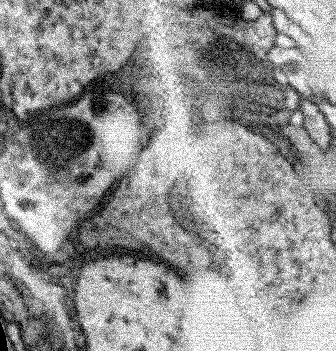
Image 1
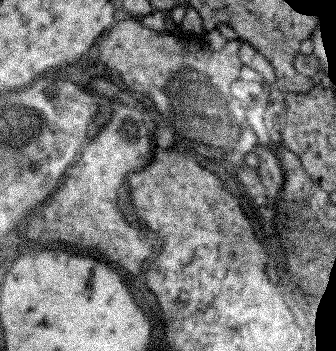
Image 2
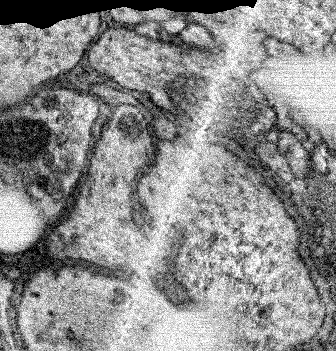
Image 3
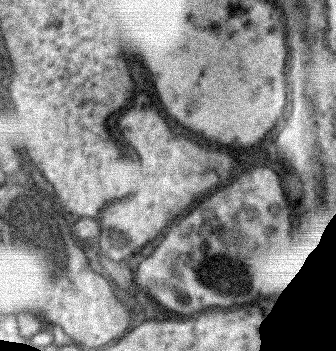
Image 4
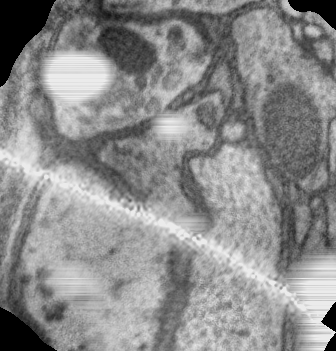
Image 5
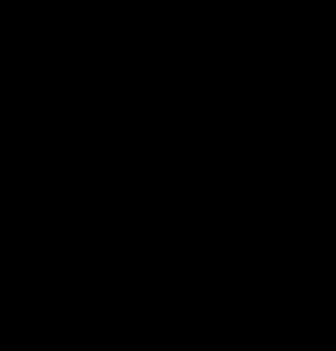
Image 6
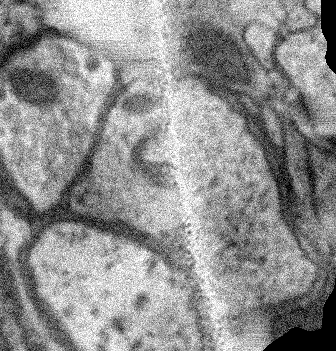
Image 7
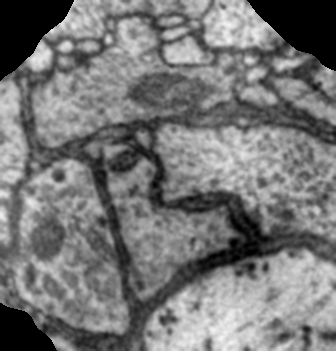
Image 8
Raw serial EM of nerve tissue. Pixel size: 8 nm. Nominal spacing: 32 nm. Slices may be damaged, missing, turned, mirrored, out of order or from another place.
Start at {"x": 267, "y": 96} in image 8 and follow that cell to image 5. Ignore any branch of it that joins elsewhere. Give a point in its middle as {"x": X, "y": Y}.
{"x": 303, "y": 214}

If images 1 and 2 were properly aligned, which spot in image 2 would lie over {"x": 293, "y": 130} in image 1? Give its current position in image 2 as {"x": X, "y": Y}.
{"x": 242, "y": 169}

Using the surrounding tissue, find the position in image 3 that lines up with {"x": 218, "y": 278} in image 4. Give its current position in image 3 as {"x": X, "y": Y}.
{"x": 25, "y": 133}

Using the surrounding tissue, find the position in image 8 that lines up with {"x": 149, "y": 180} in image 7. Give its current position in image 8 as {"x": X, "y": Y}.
{"x": 179, "y": 214}

